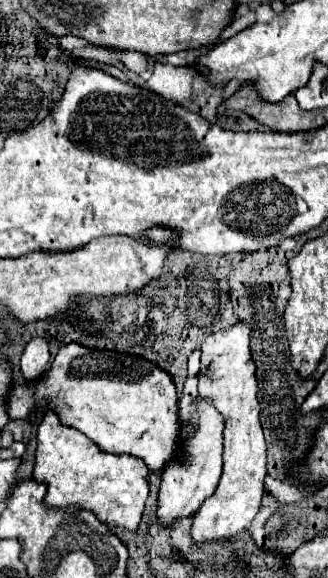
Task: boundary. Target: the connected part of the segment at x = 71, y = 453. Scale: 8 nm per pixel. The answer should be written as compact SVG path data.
M46 410L38 424L36 432L36 464L32 470L32 480L46 484L44 504L52 508L70 508L78 506L84 510L92 510L96 518L110 530L130 530L136 532L140 526L140 518L146 508L146 500L150 494L148 468L140 458L126 454L106 454L96 450L88 438L84 438L78 430L64 426L56 414L56 410Z

